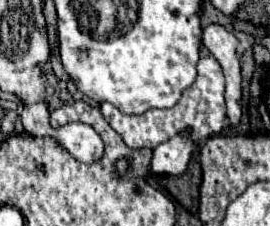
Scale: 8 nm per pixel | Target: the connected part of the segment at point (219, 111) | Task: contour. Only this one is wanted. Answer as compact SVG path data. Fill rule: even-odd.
M208 54L202 56L198 62L198 76L190 88L186 88L180 96L180 100L170 110L148 110L140 116L136 114L122 114L114 104L104 102L100 104L100 110L104 118L110 122L110 126L122 136L122 140L130 148L150 148L154 150L162 142L168 142L176 134L188 132L194 146L202 144L206 138L212 138L222 132L226 122L226 102L224 102L224 74L218 64L218 60Z

